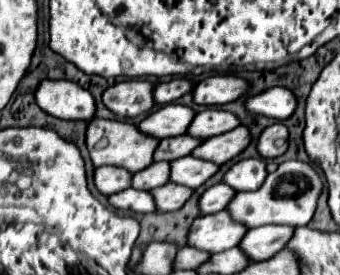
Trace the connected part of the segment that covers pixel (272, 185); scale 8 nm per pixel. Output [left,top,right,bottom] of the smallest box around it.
[225,160,323,228]

